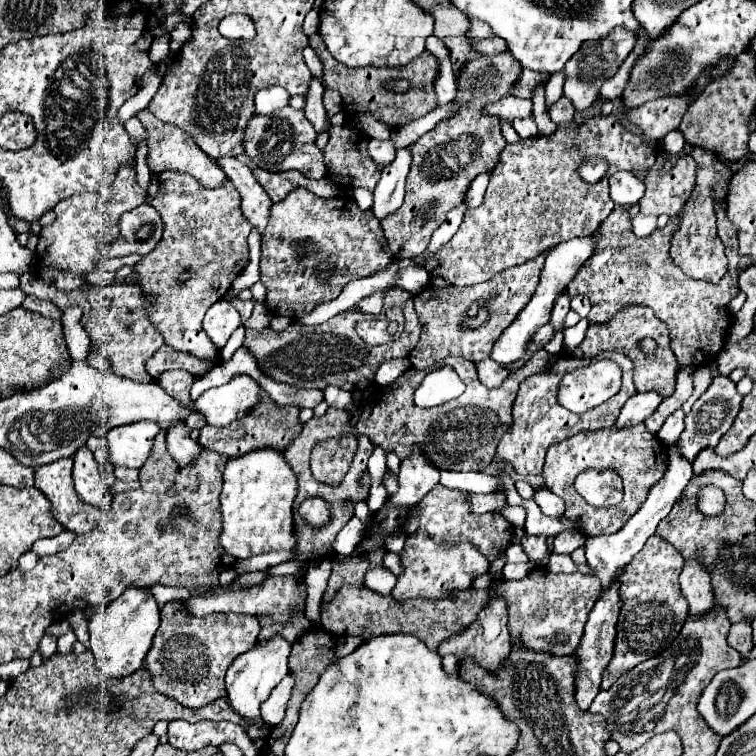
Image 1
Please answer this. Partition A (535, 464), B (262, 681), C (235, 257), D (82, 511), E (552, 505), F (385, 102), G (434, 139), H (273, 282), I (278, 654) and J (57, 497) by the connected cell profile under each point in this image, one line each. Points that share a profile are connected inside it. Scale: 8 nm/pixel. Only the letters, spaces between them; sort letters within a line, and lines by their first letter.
A
B I
C
D J
E
F
G
H

